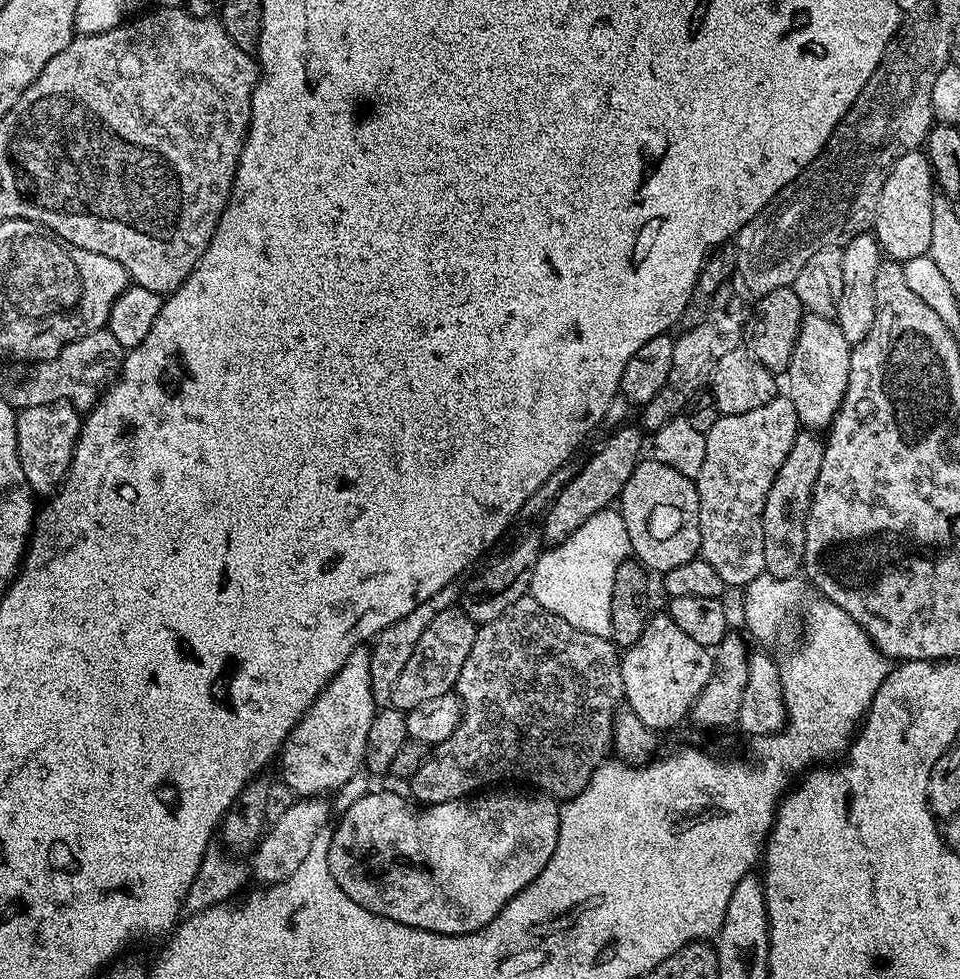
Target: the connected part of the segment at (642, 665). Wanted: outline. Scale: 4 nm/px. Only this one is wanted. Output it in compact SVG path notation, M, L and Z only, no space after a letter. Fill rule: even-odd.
M667 614L653 615L642 630L642 638L634 642L634 646L623 649L620 669L622 670L622 686L627 707L640 719L647 728L661 730L672 728L680 719L687 717L692 711L692 703L698 698L702 686L712 673L714 656L709 649L703 648L690 634L686 634L672 621Z

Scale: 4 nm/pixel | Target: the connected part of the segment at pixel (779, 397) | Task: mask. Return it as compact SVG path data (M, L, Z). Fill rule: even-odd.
M777 394L770 402L766 402L766 406L758 406L758 410L746 410L746 414L719 415L717 421L714 422L714 426L711 426L706 435L706 458L702 461L702 470L698 470L698 474L694 477L696 489L698 490L698 502L700 503L699 555L706 562L710 562L710 566L714 566L718 578L722 578L722 582L729 589L737 588L737 590L743 590L748 587L750 582L754 582L754 578L765 575L766 550L764 549L764 539L762 538L762 510L766 506L766 496L770 494L770 486L774 482L782 462L786 462L786 454L790 454L790 446L794 446L796 434L801 431L801 428L800 419L794 410L794 402L790 402L787 395Z

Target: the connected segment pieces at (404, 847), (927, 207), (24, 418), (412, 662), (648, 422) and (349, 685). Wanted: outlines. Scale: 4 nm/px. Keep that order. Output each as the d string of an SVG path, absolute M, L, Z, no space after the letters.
M504 790L493 791L496 792L493 796L480 794L475 798L451 800L450 802L427 806L421 806L409 799L407 795L404 795L405 797L399 796L396 792L368 792L365 796L358 797L345 810L340 825L331 829L332 841L328 847L330 874L334 874L338 886L342 890L346 890L346 894L350 894L350 898L354 898L354 902L358 902L358 906L384 917L385 920L402 922L406 926L414 926L422 930L430 930L438 934L450 934L451 936L465 936L471 932L477 932L482 926L489 924L504 909L506 902L510 902L510 898L514 898L514 894L518 894L526 886L530 886L530 882L534 882L534 878L538 878L538 874L542 874L546 862L550 862L550 854L554 854L554 846L560 844L558 842L558 830L560 829L561 805L553 797L543 794L519 796L516 792L500 791Z
M923 151L902 154L887 176L879 198L879 210L874 235L881 249L901 262L927 253L931 239L931 211L933 209L934 177L932 163Z
M67 402L30 406L21 408L16 414L16 449L22 462L22 474L37 497L51 497L64 483L68 468L72 464L72 455L76 449L76 440L80 437L82 416Z
M459 606L442 610L442 614L438 614L438 618L430 622L430 626L426 626L422 638L418 638L418 646L414 646L414 654L410 654L410 659L406 661L406 667L394 686L391 707L407 710L422 706L422 702L430 702L430 698L452 692L458 682L462 662L466 662L466 654L470 654L470 646L474 646L477 627Z
M709 311L708 315L697 324L691 325L674 340L674 358L670 366L670 378L666 378L666 386L649 404L643 405L643 427L649 433L657 432L666 422L677 419L687 409L688 403L694 398L696 392L701 391L711 381L714 366L725 354L730 354L742 344L742 324L735 320L728 312Z
M367 647L354 649L342 670L320 691L307 714L284 741L278 753L278 765L284 771L282 780L297 797L329 794L342 787L356 771L361 771L366 734L370 734L370 722L378 711L370 686L371 657Z

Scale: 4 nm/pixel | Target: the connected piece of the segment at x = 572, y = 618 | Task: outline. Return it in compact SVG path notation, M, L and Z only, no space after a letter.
M603 508L598 514L586 518L586 522L582 522L582 526L574 530L574 534L553 543L549 548L552 548L549 552L548 549L541 551L538 562L534 566L531 596L539 604L546 606L550 614L558 614L558 618L570 622L570 626L586 634L611 637L610 594L614 594L614 574L618 574L618 566L630 556L630 538L626 534L626 522L619 511Z

